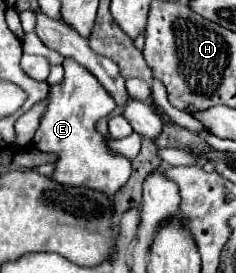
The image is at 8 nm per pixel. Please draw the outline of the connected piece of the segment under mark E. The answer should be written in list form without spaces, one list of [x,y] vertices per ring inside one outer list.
[[[64,58],[62,66],[64,66],[64,80],[60,84],[56,84],[56,86],[50,88],[50,94],[48,94],[48,110],[42,116],[40,126],[36,130],[34,146],[38,150],[42,150],[42,152],[54,152],[54,154],[60,156],[60,160],[56,162],[56,172],[52,176],[56,182],[66,184],[66,186],[90,186],[94,190],[102,190],[104,194],[114,196],[126,184],[126,180],[130,178],[132,166],[130,166],[130,160],[128,158],[110,156],[110,152],[106,152],[106,144],[104,144],[106,142],[106,136],[98,134],[94,130],[94,124],[102,116],[108,116],[116,108],[116,102],[102,88],[102,84],[84,66],[80,66],[74,58]]]

